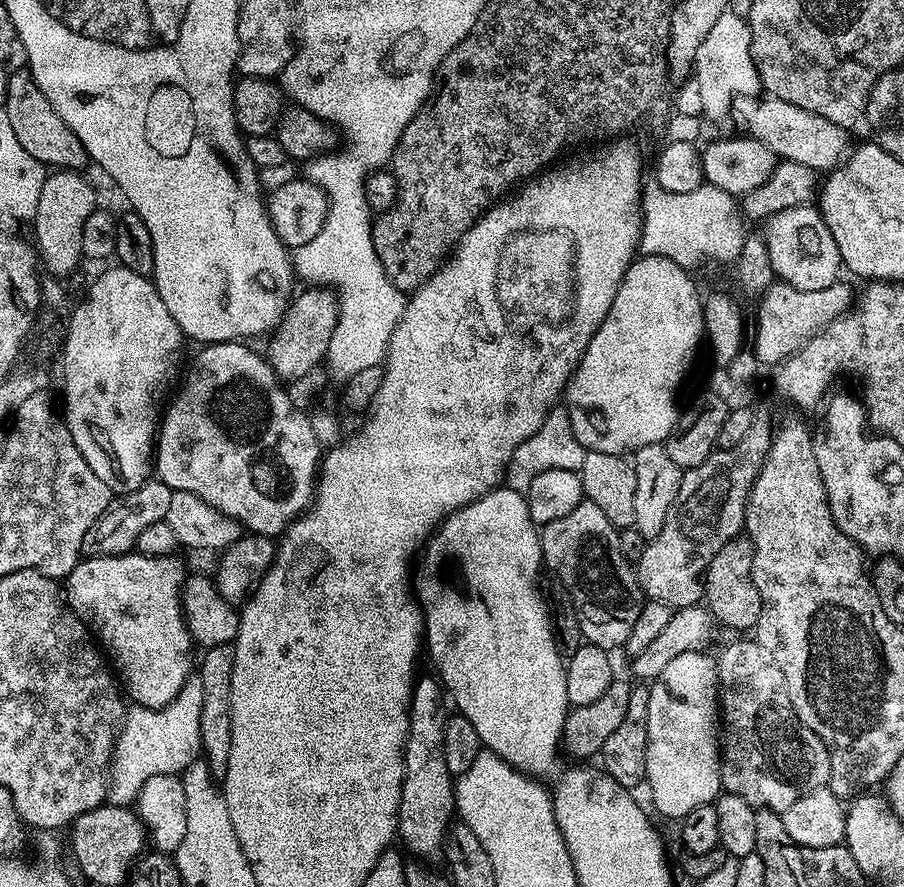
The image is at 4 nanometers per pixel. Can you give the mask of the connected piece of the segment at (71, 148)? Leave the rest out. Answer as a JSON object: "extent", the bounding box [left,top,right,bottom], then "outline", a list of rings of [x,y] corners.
{"extent":[2,70,90,170],"outline":[[[21,70],[14,73],[10,78],[10,86],[6,90],[6,98],[2,101],[2,106],[6,110],[6,114],[10,114],[10,122],[14,126],[14,134],[18,138],[18,142],[22,142],[22,147],[39,164],[52,170],[84,170],[84,167],[89,167],[90,161],[86,146],[82,146],[82,142],[78,142],[78,134],[74,134],[70,130],[70,126],[66,126],[66,122],[62,122],[62,118],[58,118],[54,106],[50,106],[46,94],[42,94],[42,90],[34,82],[31,72]]]}

